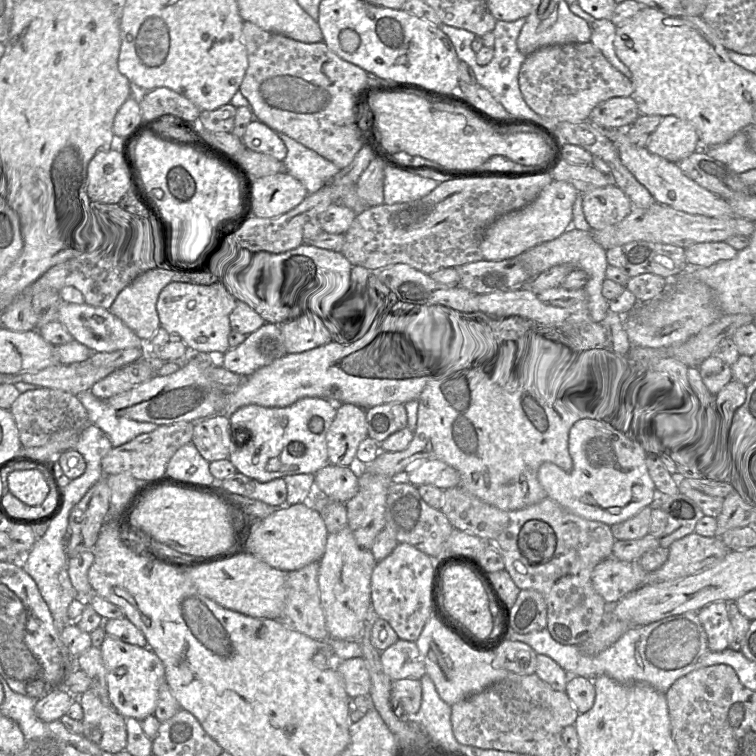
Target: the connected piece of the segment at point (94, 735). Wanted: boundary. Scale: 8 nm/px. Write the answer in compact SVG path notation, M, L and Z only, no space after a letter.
M91 688L78 701L83 709L82 735L106 752L126 750L126 719L112 706L105 706Z

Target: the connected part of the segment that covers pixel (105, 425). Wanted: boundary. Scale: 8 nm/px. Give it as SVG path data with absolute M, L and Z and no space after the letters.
M90 391L76 395L86 409L88 421L100 428L109 438L112 447L118 447L130 442L140 434L157 429L157 425L149 422L139 422L117 414L106 401L95 397Z

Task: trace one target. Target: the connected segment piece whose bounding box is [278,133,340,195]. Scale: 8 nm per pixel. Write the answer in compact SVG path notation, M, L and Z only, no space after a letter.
M278 133L278 135L287 149L283 160L286 173L300 181L309 195L318 192L340 171L335 164L313 150L285 134Z

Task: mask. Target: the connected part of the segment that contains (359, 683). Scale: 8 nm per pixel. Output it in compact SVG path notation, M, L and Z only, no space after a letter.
M362 657L336 661L334 665L344 679L345 690L349 697L370 694L370 674Z

